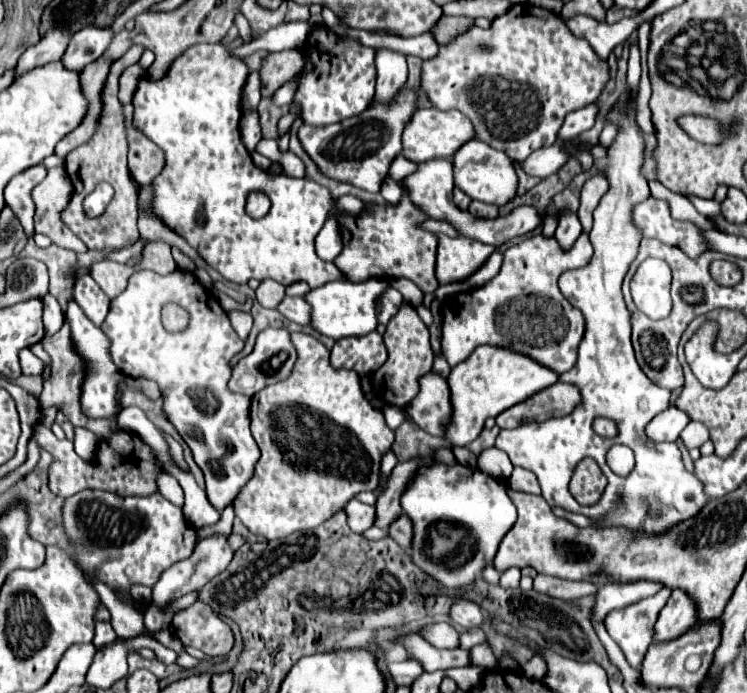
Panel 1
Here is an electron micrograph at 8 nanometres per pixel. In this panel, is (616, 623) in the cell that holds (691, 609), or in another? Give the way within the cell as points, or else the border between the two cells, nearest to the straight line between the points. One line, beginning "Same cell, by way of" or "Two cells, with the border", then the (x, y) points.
Two cells, with the border (654, 643), (655, 624), (657, 623), (661, 610), (665, 607), (665, 604), (667, 604), (670, 597)

